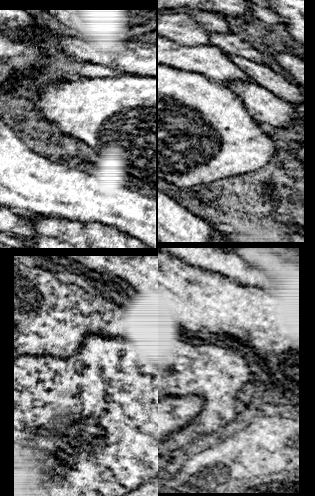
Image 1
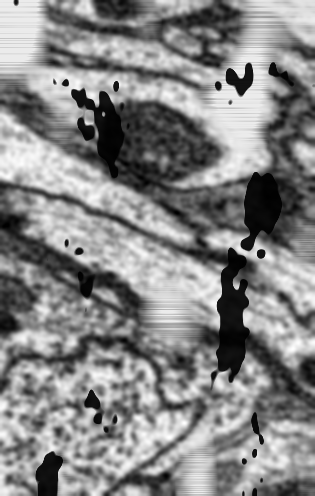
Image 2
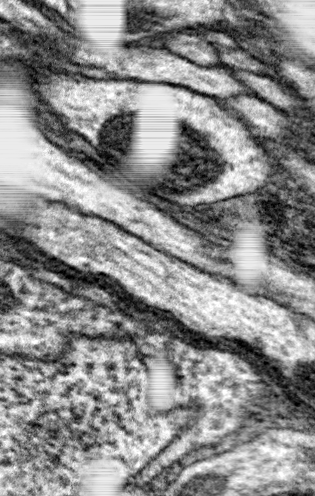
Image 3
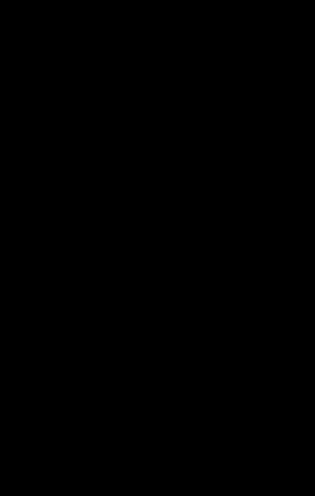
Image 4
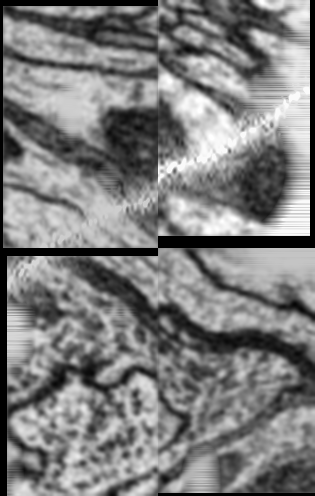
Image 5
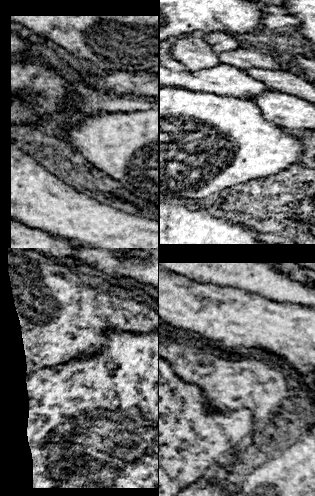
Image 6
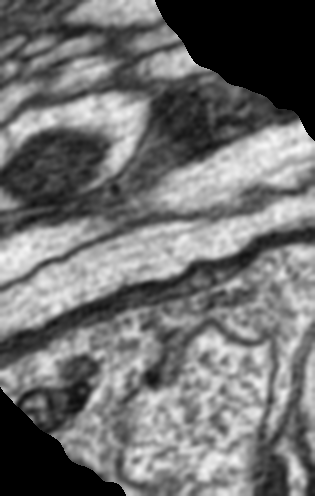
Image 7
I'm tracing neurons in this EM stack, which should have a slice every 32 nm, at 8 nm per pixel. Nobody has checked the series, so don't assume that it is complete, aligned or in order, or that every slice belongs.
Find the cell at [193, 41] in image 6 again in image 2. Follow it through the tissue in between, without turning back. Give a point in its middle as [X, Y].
[179, 40]

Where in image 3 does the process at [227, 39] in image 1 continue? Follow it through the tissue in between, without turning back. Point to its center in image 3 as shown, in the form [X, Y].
[238, 60]

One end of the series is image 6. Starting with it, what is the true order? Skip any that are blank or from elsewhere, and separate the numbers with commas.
6, 1, 3, 2, 7, 5

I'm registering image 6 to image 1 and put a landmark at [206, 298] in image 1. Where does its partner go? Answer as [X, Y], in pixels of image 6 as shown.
[238, 313]

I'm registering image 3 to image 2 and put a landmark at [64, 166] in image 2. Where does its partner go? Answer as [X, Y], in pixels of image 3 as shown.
[65, 170]

